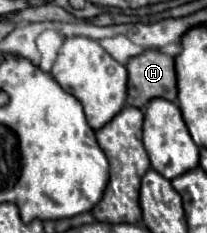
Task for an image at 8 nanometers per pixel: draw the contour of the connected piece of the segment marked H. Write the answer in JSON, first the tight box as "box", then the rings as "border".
{"box":[127,49,177,107],"border":[[[147,49],[127,63],[127,103],[133,107],[145,107],[151,99],[163,97],[169,101],[177,99],[177,79],[173,57]]]}

